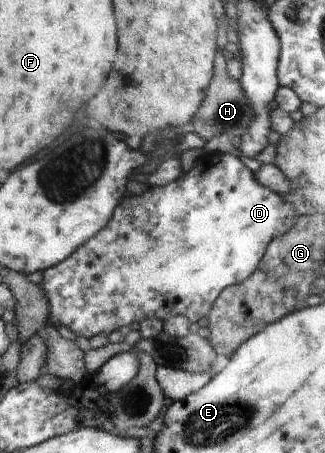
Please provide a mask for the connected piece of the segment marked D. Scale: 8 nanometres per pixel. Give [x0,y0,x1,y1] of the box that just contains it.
[40,152,299,339]

